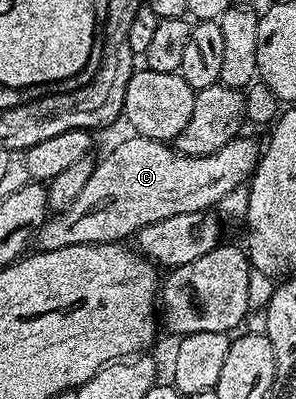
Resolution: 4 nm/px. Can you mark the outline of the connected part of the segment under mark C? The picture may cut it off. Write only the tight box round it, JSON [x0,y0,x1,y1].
[37,134,259,252]

